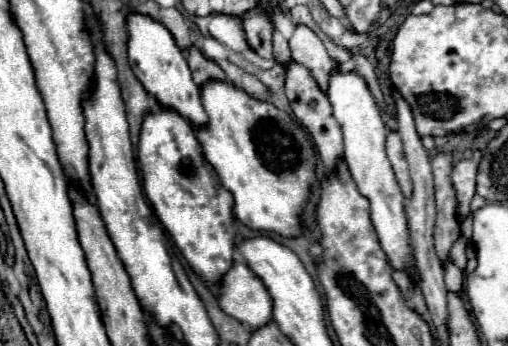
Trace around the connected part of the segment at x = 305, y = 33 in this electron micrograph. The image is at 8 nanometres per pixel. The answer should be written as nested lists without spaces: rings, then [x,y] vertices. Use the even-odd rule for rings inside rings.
[[[297,24],[295,34],[289,38],[289,48],[293,60],[307,66],[313,78],[317,80],[317,84],[321,86],[321,90],[325,92],[329,82],[329,72],[335,66],[335,62],[329,58],[319,36],[309,26]]]

